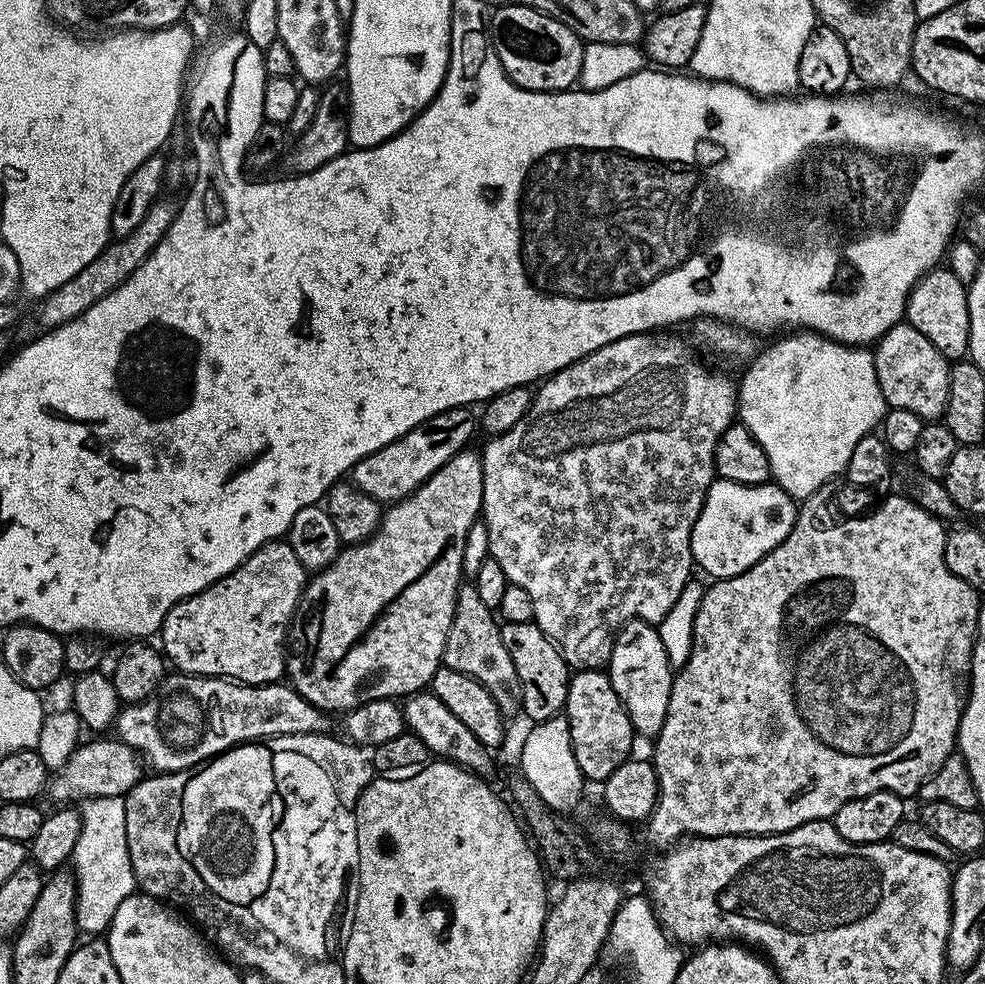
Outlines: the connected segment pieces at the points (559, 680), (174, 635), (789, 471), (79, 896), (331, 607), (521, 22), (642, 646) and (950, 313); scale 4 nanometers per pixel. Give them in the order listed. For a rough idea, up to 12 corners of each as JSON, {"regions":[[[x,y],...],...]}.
{"regions":[[[534,622],[501,623],[523,715],[561,715],[570,666]],[[283,539],[173,606],[180,674],[277,683],[306,569]],[[807,330],[738,380],[774,483],[813,496],[883,421],[876,357]],[[124,797],[85,800],[76,926],[107,933],[137,891]],[[465,450],[317,575],[308,668],[347,714],[442,667],[481,453]],[[518,2],[490,16],[498,62],[519,88],[567,92],[585,41]],[[659,627],[615,629],[606,671],[637,733],[666,722],[674,669]],[[948,266],[927,272],[907,323],[949,362],[968,354],[968,290]]]}

